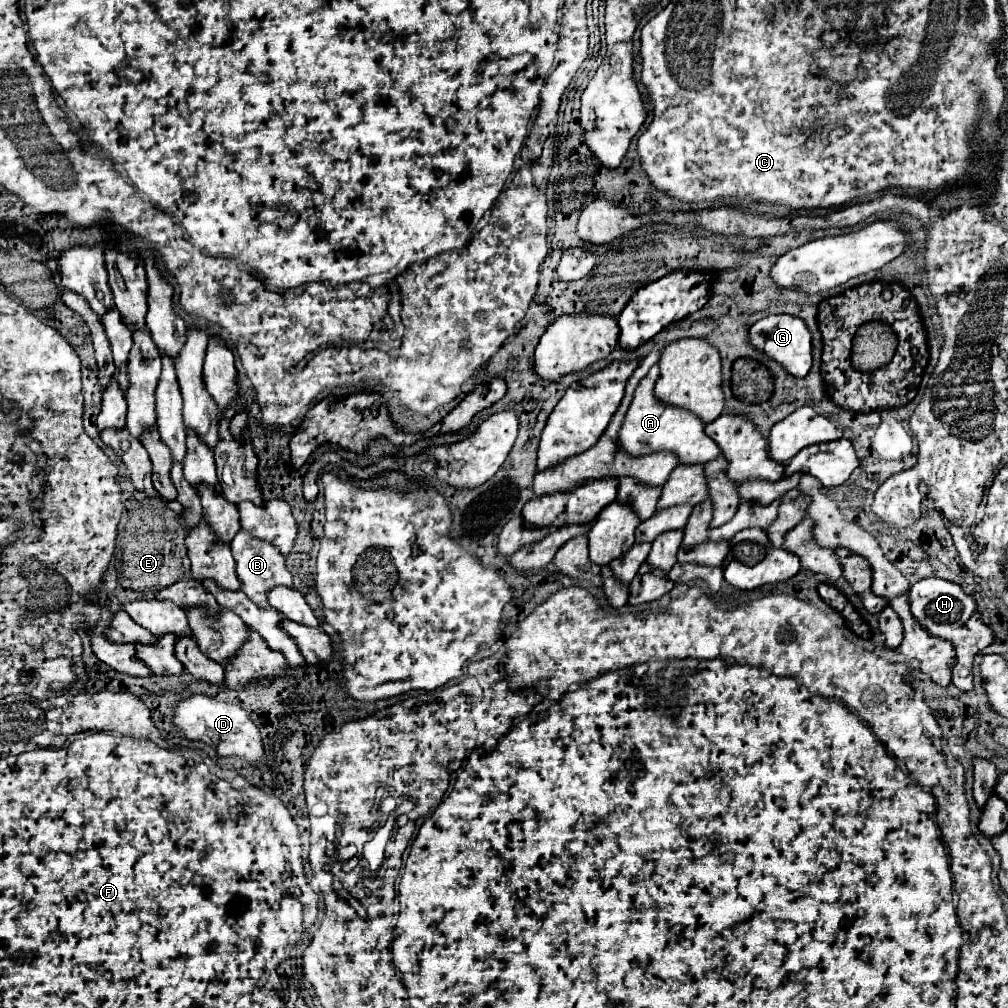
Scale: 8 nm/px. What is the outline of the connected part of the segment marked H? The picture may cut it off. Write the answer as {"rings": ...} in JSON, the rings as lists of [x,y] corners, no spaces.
{"rings":[[[925,578],[911,586],[909,590],[909,608],[913,618],[931,634],[937,638],[943,638],[953,644],[955,648],[955,666],[951,670],[951,682],[963,690],[973,690],[973,676],[971,676],[971,662],[977,652],[981,652],[985,646],[993,642],[993,632],[987,628],[977,612],[975,600],[967,596],[959,584],[943,580],[943,578]]]}

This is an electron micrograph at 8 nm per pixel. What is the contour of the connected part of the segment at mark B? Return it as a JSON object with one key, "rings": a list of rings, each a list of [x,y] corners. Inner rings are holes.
{"rings":[[[239,530],[237,536],[231,540],[231,552],[237,564],[237,578],[243,584],[243,592],[249,596],[249,600],[253,600],[253,604],[257,604],[259,608],[269,608],[267,602],[267,594],[269,588],[275,586],[287,586],[293,588],[293,576],[285,566],[285,558],[281,556],[281,552],[277,552],[273,546],[269,546],[263,540],[253,538],[251,534],[247,534],[245,530]]]}

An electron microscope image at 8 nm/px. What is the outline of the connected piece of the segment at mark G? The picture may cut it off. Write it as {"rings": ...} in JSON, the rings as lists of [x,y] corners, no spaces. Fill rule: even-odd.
{"rings":[[[783,314],[783,316],[767,316],[763,320],[757,320],[757,324],[749,328],[749,344],[765,352],[765,356],[769,356],[771,360],[779,362],[795,378],[807,376],[811,368],[811,334],[805,322],[797,316]]]}

